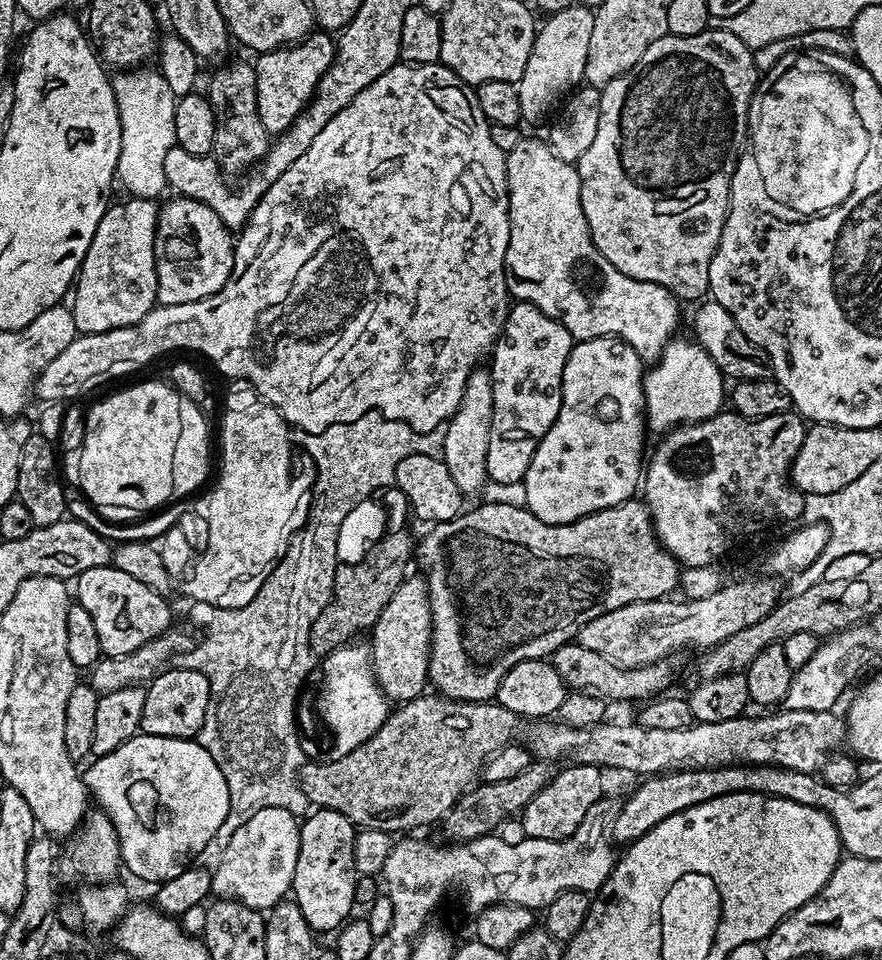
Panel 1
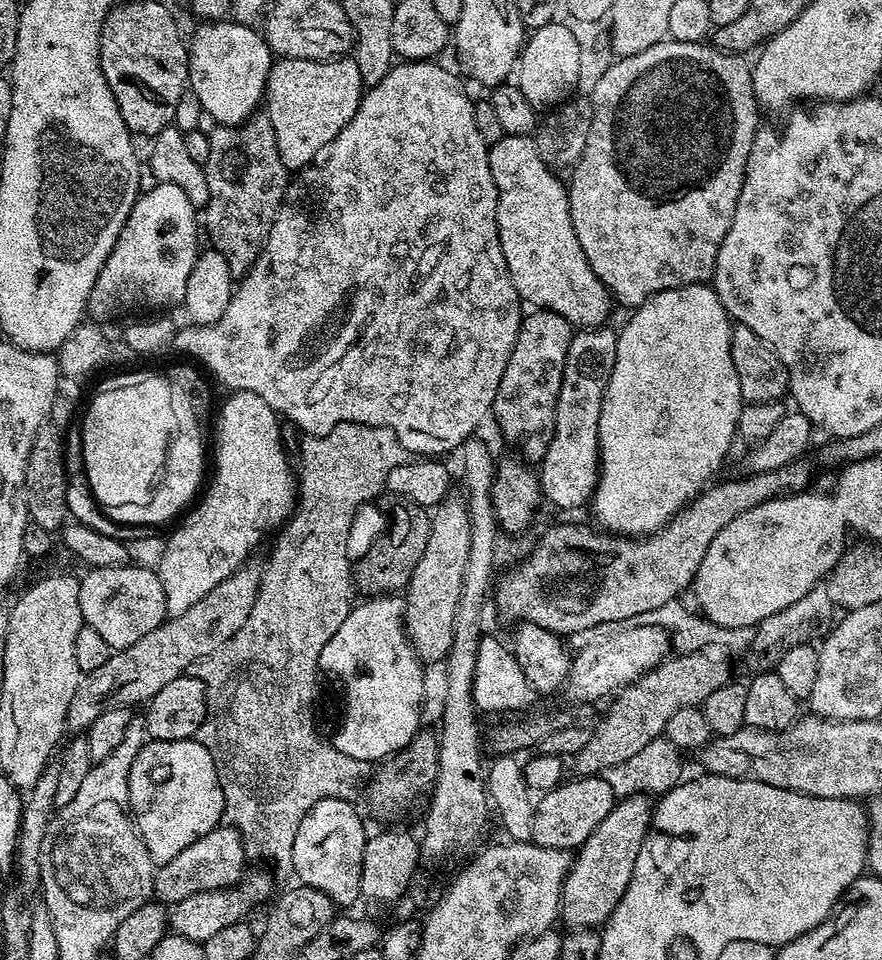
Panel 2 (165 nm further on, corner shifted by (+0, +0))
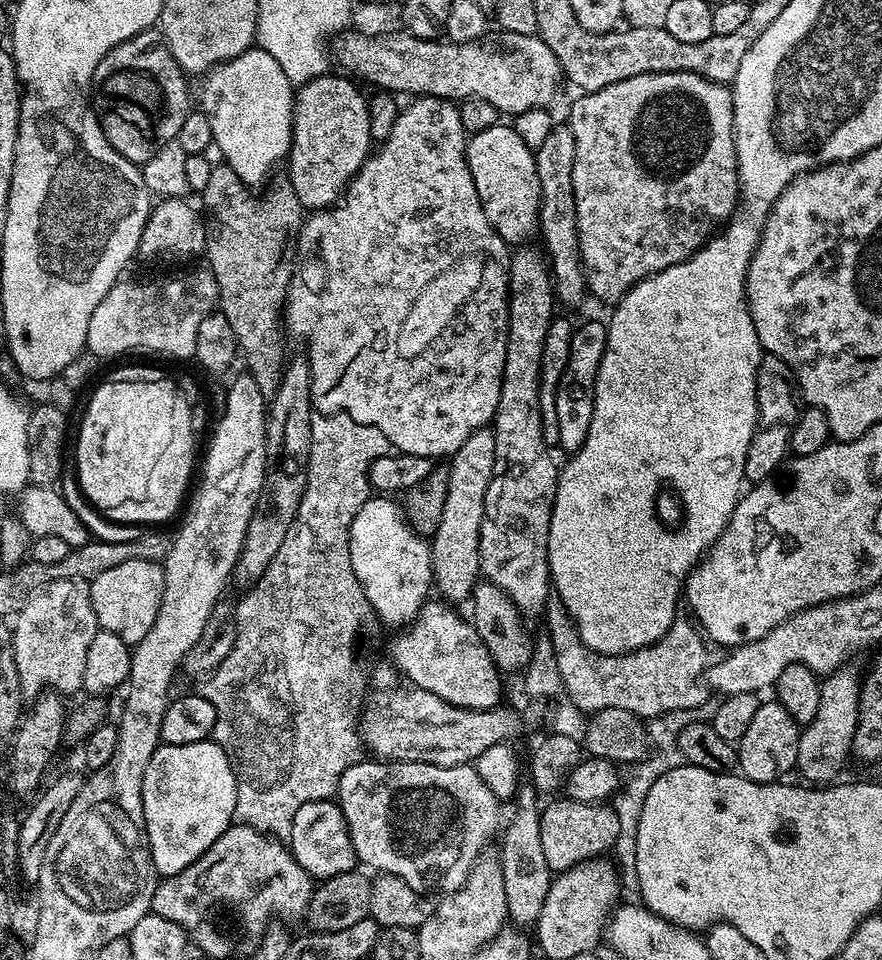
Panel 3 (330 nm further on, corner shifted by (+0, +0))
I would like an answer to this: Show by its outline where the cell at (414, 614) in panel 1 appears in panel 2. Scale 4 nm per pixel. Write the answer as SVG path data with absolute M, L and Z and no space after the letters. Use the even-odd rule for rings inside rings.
M460 494L445 496L430 512L430 538L426 551L418 558L414 574L402 593L404 601L404 633L416 655L425 665L439 665L447 660L454 632L454 614L462 594L462 574L466 558L470 558L470 514L468 501Z

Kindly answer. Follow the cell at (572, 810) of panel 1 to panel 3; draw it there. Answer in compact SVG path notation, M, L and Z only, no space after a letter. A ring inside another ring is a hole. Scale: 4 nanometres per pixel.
M561 798L553 804L543 805L541 838L546 863L553 874L559 874L587 860L594 860L611 853L618 842L618 814L607 803L587 804Z

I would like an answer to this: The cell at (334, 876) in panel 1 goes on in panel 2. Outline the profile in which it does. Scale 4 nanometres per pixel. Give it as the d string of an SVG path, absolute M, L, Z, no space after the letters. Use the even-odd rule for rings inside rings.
M326 798L318 802L302 818L298 835L294 837L292 872L301 884L314 890L322 890L333 904L343 906L361 899L362 854L366 831L355 803L338 798Z

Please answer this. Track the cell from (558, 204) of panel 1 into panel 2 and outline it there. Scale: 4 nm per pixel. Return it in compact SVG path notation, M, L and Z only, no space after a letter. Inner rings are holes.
M506 136L488 150L490 171L497 187L497 230L505 255L509 278L521 301L528 300L540 310L547 310L566 318L568 323L581 329L598 328L614 309L614 301L607 286L590 270L582 246L578 246L578 234L574 234L574 222L568 209L568 190L565 181L542 162L532 136Z

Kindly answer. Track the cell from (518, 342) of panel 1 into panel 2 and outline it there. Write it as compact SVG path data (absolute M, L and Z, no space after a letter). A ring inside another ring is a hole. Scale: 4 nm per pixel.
M532 310L520 322L520 329L514 342L514 350L510 350L510 358L506 362L506 370L502 370L502 382L498 382L498 394L494 394L491 419L496 419L500 432L508 444L517 448L519 455L527 463L536 466L544 459L550 446L550 438L554 438L554 422L558 394L562 386L562 374L566 366L566 350L570 350L570 342L574 335L573 325L566 318L547 310Z

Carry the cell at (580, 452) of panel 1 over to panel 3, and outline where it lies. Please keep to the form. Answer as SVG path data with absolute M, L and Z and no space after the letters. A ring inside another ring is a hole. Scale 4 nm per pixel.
M602 319L588 320L585 324L577 323L570 342L570 358L566 362L566 370L556 387L556 413L558 414L558 445L565 448L565 453L576 452L586 442L586 434L590 434L590 418L594 418L594 398L596 397L596 379L602 362L602 354L608 345L608 326Z

